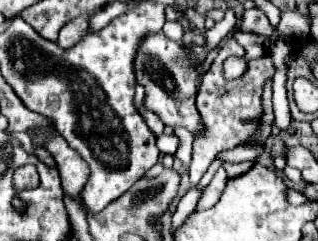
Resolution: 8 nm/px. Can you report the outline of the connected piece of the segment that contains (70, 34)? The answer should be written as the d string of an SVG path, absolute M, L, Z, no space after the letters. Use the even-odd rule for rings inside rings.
M77 16L75 20L69 20L61 32L59 32L59 38L57 38L57 44L61 48L71 48L73 44L77 44L83 36L85 36L85 30L89 26L89 20L87 16Z

